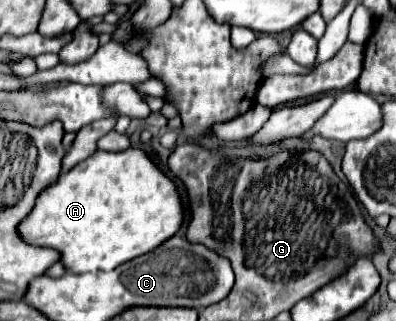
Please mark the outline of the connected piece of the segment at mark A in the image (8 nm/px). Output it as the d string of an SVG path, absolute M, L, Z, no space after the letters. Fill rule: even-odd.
M130 147L126 151L120 151L120 153L110 153L110 151L96 151L92 157L88 157L86 161L78 163L74 169L70 169L68 173L60 175L58 183L54 183L54 187L48 187L48 191L42 191L42 195L38 197L38 203L32 211L32 215L28 215L26 221L22 221L22 227L18 227L18 231L22 231L22 237L32 243L32 245L44 245L44 247L54 247L56 251L62 253L62 263L68 271L72 273L86 273L86 271L110 271L110 269L116 269L118 265L134 259L134 257L140 257L142 253L148 253L152 249L156 249L158 245L162 245L164 241L168 241L172 235L178 233L178 229L182 227L184 223L184 205L182 205L182 199L178 195L178 189L176 189L176 183L150 159L150 155L138 147Z

